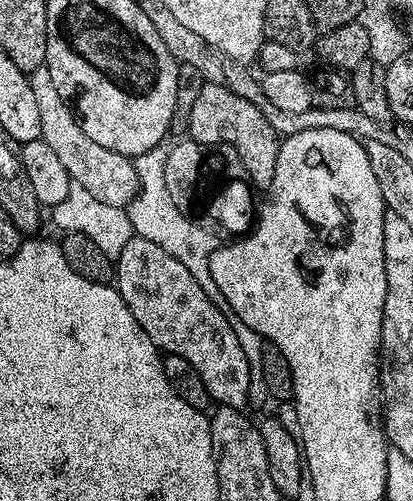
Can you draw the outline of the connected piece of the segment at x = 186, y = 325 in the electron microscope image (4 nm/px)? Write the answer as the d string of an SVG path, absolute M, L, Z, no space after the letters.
M132 234L131 240L121 249L118 259L114 260L115 278L113 286L119 296L125 301L129 313L145 329L145 333L155 342L160 352L168 356L180 355L193 370L199 374L203 387L216 400L216 404L225 407L246 408L246 403L251 399L251 363L247 359L245 345L237 341L237 333L229 325L229 321L221 313L218 303L214 303L197 285L197 277L177 261L177 257L169 257L161 245L153 245L153 241L145 241L145 237Z

